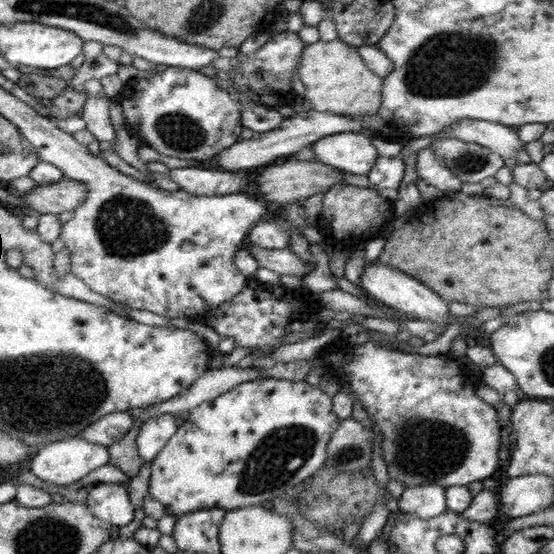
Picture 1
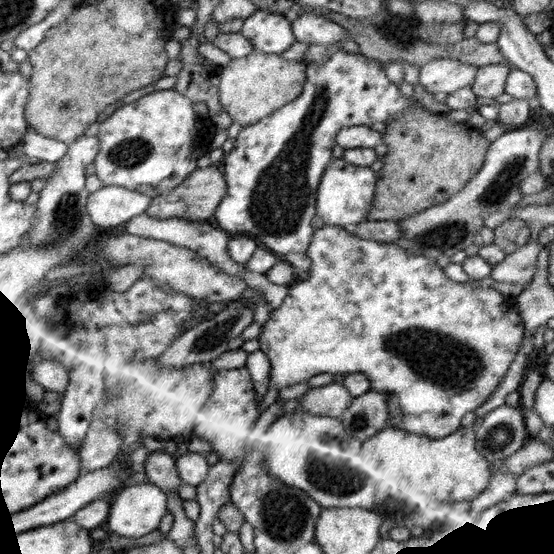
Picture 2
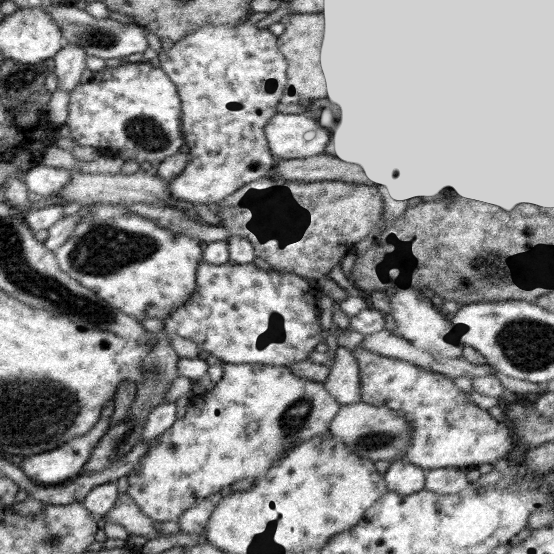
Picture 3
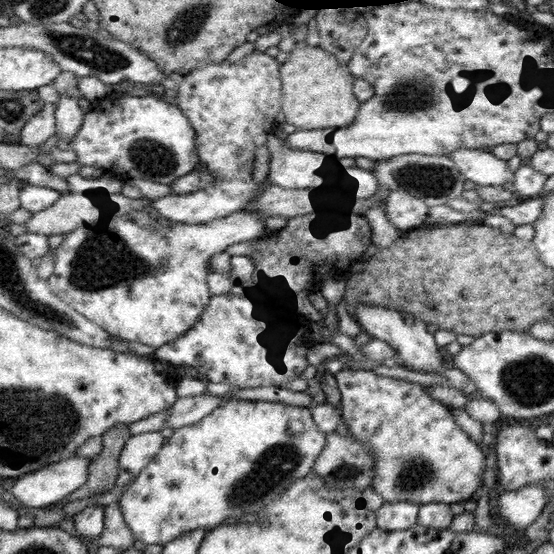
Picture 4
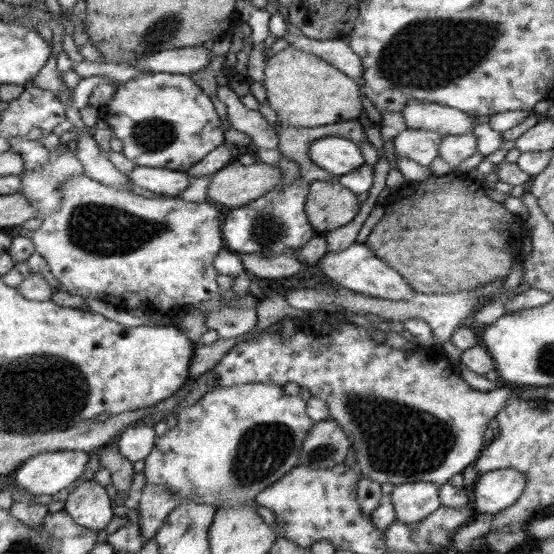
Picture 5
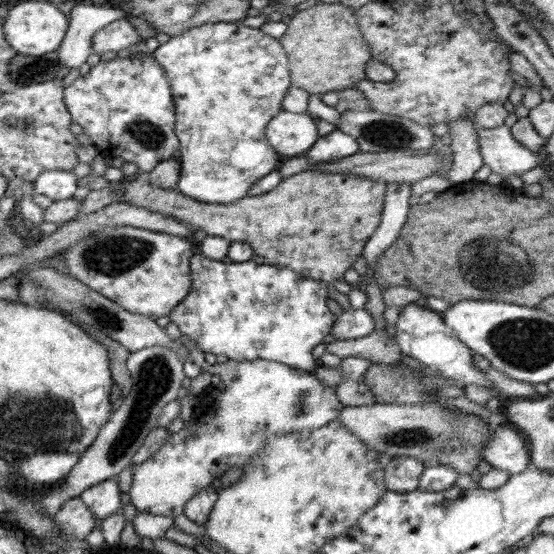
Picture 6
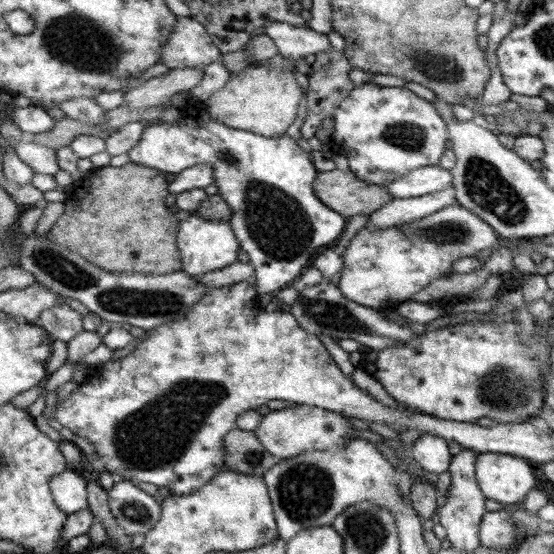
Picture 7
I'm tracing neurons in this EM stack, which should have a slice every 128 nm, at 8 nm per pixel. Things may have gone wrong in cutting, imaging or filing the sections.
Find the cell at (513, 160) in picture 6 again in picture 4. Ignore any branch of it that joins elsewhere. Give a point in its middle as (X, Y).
(483, 169)

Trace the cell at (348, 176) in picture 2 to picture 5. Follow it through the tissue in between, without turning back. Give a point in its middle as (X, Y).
(356, 269)

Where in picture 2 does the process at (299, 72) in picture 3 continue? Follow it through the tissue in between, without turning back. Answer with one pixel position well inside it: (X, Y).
(253, 87)

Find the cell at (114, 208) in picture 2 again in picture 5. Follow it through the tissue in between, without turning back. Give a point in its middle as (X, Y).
(168, 183)

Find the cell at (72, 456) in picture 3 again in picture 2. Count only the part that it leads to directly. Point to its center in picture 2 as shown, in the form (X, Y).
(139, 510)

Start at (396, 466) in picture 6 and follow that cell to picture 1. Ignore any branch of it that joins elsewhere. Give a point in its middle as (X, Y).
(427, 502)

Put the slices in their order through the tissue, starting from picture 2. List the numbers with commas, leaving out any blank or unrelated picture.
2, 7, 5, 1, 4, 3, 6

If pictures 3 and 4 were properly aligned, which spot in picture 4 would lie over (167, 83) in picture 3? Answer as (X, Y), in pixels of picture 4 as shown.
(169, 107)

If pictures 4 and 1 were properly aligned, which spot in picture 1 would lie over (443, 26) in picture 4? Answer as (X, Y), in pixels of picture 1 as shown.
(471, 4)

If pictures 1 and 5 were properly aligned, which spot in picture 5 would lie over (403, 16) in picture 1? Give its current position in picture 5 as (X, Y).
(372, 9)

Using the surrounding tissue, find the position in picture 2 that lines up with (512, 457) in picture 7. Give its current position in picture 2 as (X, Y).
(126, 492)

